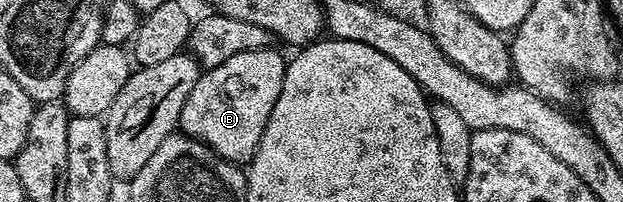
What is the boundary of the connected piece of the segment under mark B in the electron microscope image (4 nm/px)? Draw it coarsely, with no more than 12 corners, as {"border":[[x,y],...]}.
{"border":[[243,51],[204,70],[180,132],[248,162],[287,57]]}

